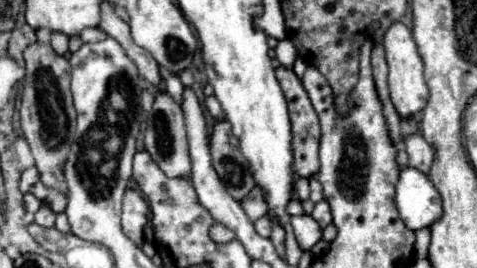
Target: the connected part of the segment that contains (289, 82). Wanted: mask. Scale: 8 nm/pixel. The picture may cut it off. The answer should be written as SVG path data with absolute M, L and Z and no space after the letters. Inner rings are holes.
M277 68L277 80L289 104L293 126L293 170L303 178L311 178L319 170L319 120L311 100L293 70Z

